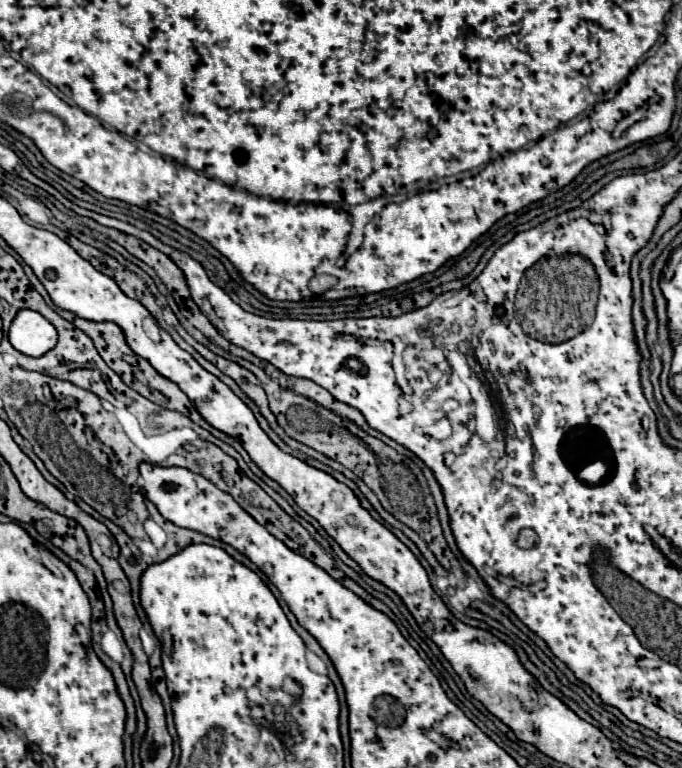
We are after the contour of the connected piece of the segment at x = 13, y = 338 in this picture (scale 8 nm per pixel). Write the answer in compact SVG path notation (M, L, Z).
M19 310L9 328L9 342L27 356L43 356L57 344L55 326L35 310Z

